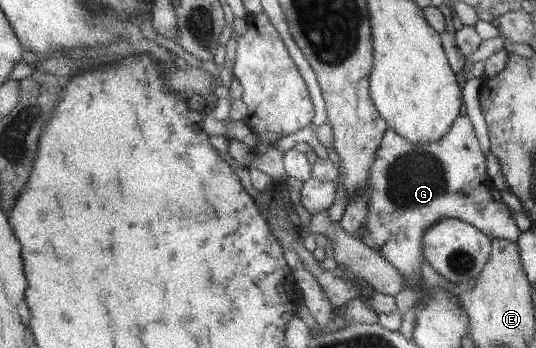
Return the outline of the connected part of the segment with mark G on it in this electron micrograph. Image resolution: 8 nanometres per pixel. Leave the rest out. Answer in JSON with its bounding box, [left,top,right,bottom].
[359,115,520,288]

